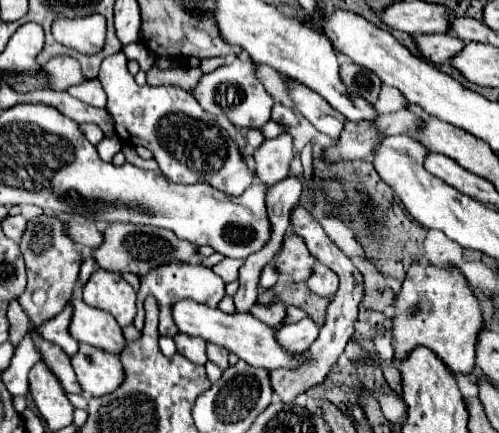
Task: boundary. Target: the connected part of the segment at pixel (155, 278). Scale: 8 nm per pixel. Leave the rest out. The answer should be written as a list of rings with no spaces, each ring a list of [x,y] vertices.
[[[191,261],[191,263],[165,263],[163,267],[157,267],[155,271],[149,271],[147,275],[141,275],[141,287],[139,287],[139,295],[137,295],[137,317],[135,317],[135,327],[141,331],[143,323],[145,323],[145,313],[143,313],[143,301],[147,295],[155,295],[159,301],[159,309],[161,309],[161,319],[159,319],[159,333],[165,337],[175,337],[179,333],[179,329],[175,327],[175,321],[171,319],[171,307],[173,303],[177,303],[179,299],[193,299],[197,303],[209,305],[209,307],[217,307],[217,303],[223,299],[225,295],[225,283],[219,275],[215,275],[209,267],[205,267],[199,261]]]

